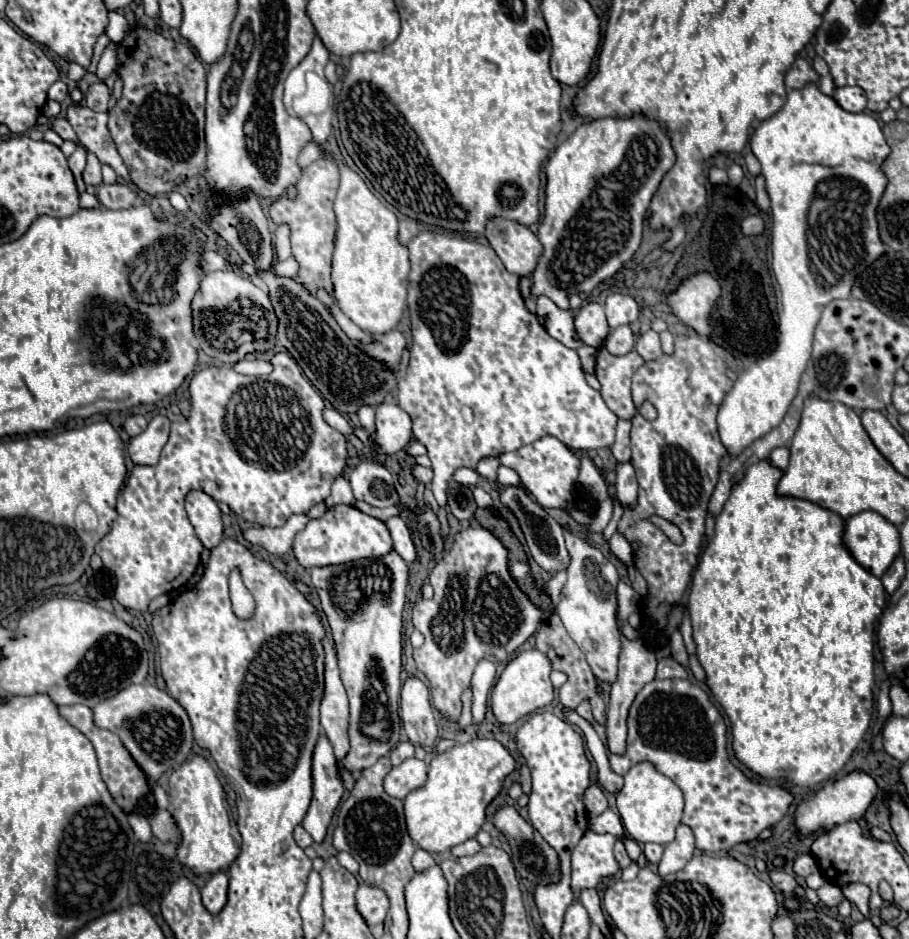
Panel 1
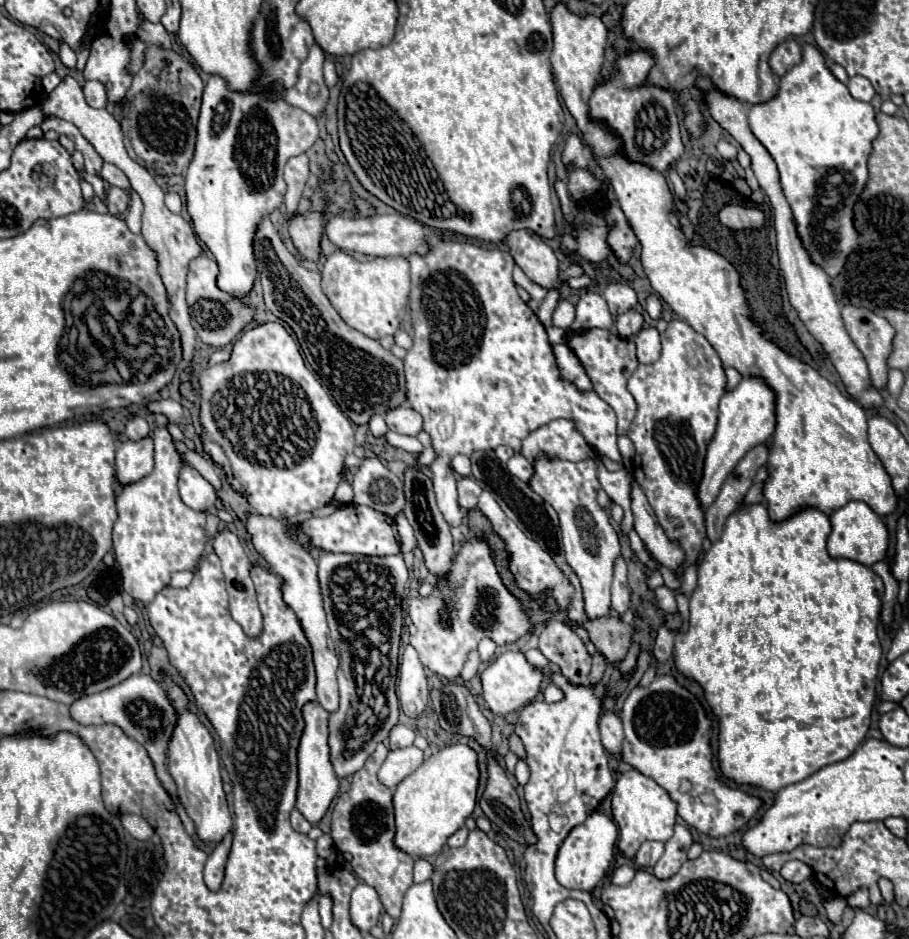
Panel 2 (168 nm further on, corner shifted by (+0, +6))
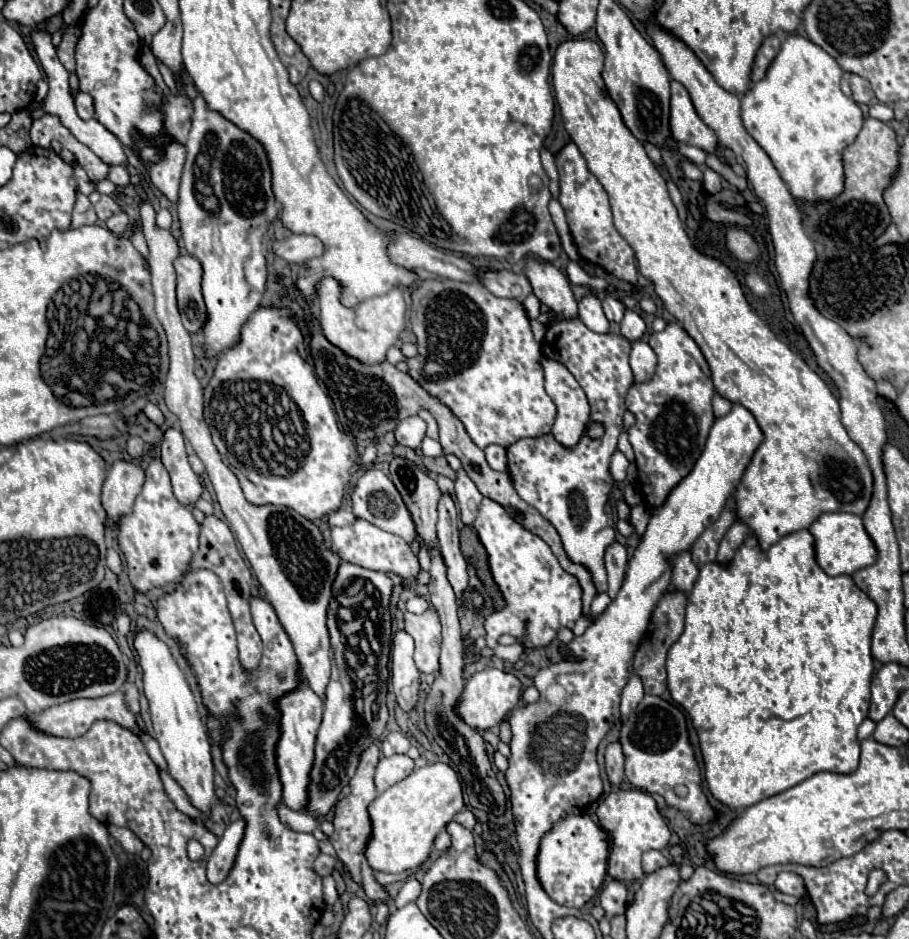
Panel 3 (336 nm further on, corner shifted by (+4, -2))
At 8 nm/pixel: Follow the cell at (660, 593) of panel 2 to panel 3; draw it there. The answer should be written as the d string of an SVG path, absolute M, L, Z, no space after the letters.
M636 505L632 507L632 517L630 517L630 523L634 525L634 531L638 537L642 537L646 525L648 525L648 519L650 519L650 509L646 505Z

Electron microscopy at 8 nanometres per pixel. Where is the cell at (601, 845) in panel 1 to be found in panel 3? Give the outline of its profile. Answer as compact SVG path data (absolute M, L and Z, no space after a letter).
M588 815L562 817L540 841L536 857L536 877L542 889L558 905L582 907L600 891L602 881L606 877L606 861L608 861L608 837L590 817Z

